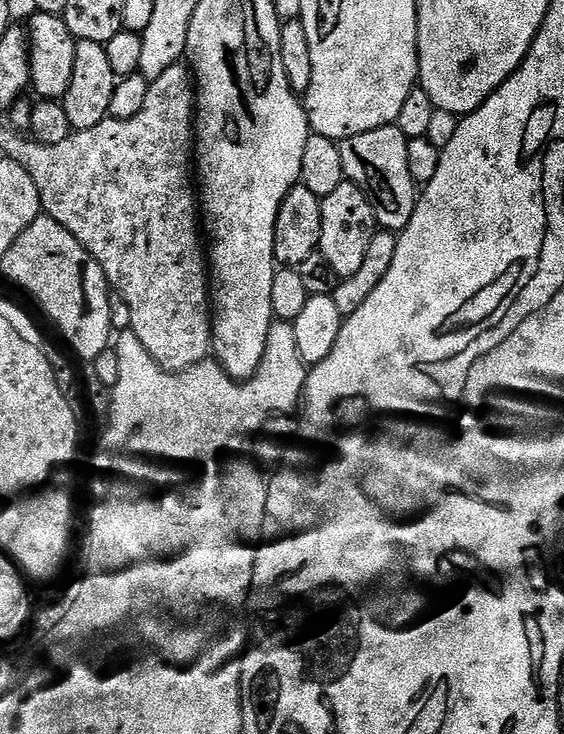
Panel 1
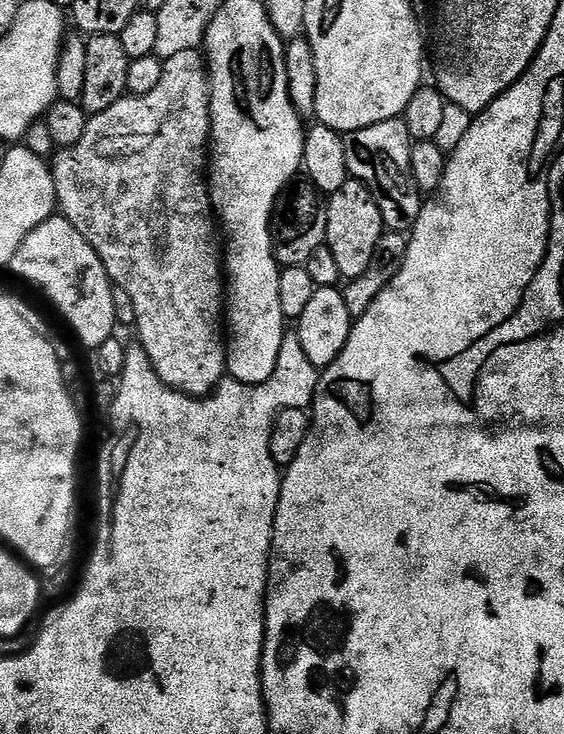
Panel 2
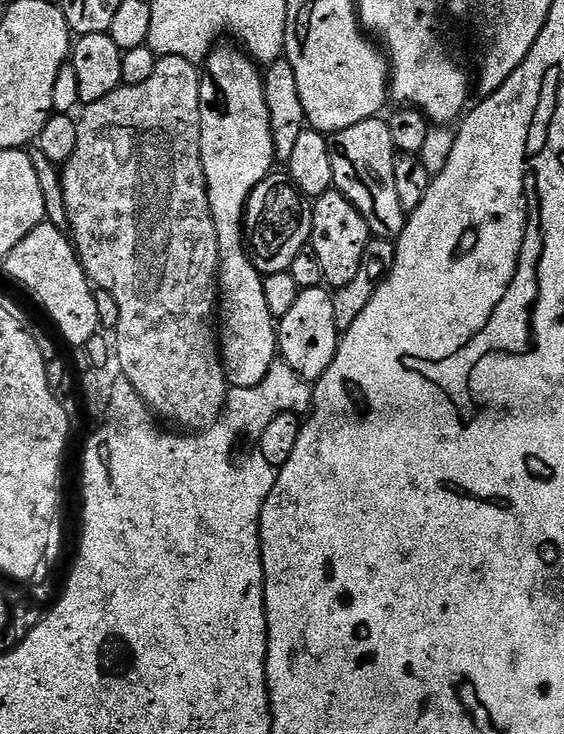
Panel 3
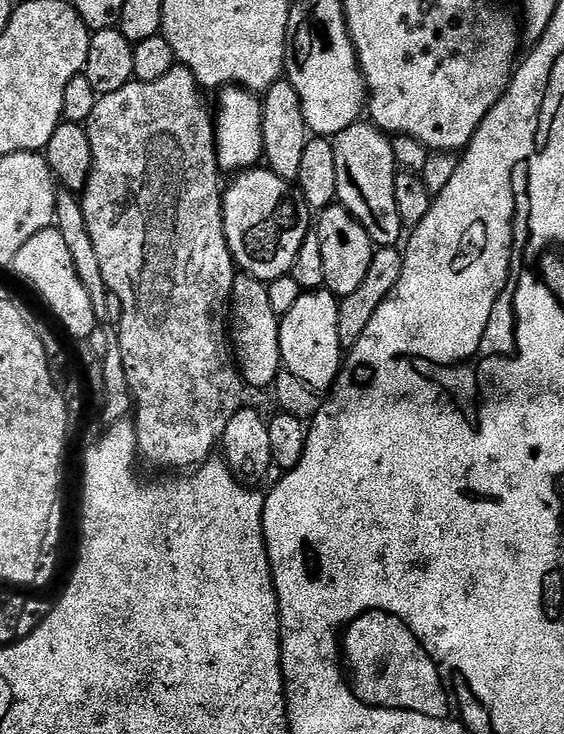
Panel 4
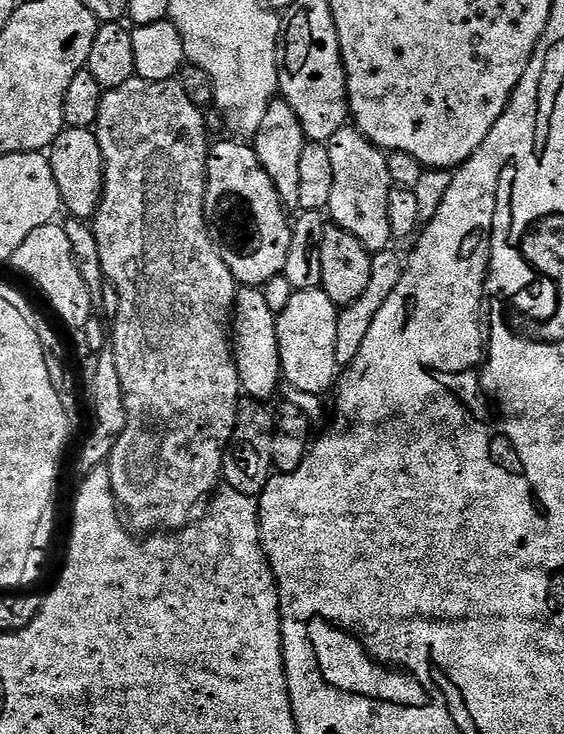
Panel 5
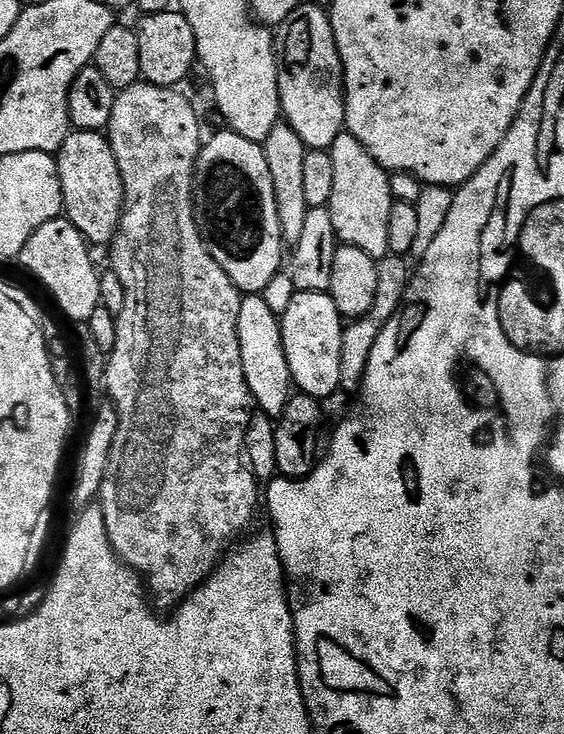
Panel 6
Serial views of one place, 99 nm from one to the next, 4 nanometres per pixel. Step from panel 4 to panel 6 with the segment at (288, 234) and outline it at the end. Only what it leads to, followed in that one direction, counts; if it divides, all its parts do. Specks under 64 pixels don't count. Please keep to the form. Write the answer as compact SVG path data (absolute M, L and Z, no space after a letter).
M223 130L217 136L203 141L196 159L196 173L192 176L192 213L200 231L202 242L226 270L230 282L244 294L261 294L270 280L282 272L280 263L286 260L286 245L280 234L278 206L274 202L274 182L266 167L266 154L260 144L250 142L231 130Z

